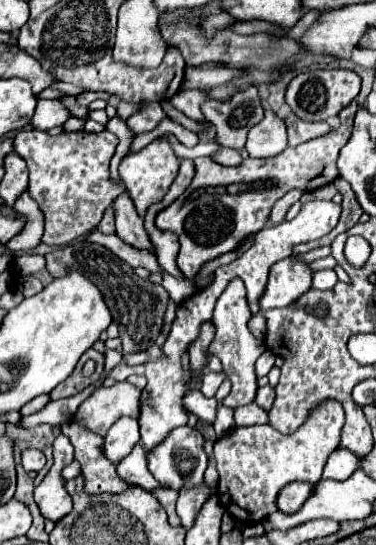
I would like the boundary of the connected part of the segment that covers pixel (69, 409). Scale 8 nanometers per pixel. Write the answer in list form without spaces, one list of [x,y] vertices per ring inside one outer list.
[[[89,385],[79,395],[73,395],[73,397],[67,397],[67,399],[59,399],[59,401],[49,401],[41,411],[37,411],[33,415],[27,415],[27,417],[21,417],[17,425],[29,429],[29,427],[35,427],[35,425],[41,425],[41,423],[49,423],[49,425],[67,423],[71,419],[73,411],[77,411],[77,407],[89,397],[89,391],[93,391],[93,385]]]

